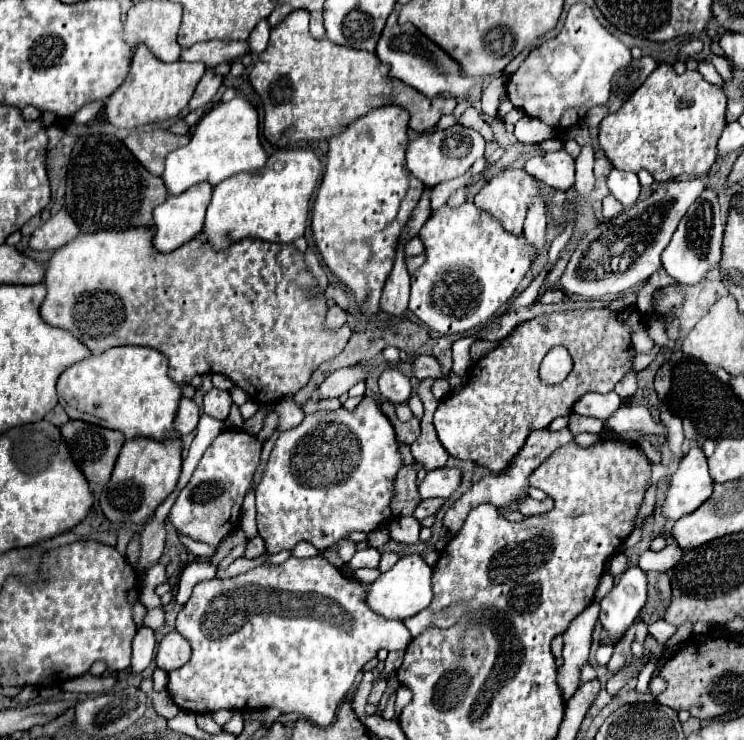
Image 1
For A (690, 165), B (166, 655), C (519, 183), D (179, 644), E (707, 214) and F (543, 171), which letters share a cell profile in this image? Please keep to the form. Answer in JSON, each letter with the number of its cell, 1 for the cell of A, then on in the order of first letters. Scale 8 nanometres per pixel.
{"A":1,"B":2,"C":3,"D":2,"E":4,"F":5}

